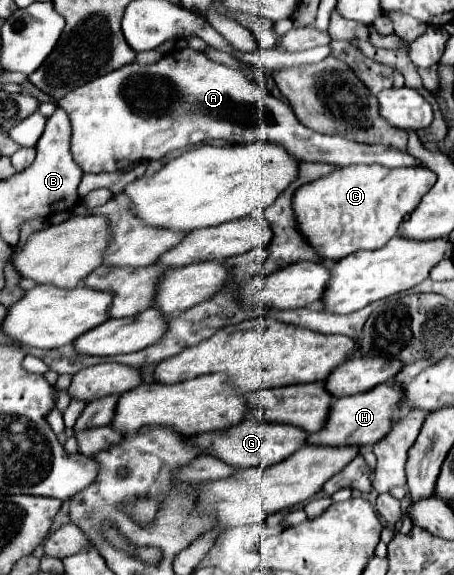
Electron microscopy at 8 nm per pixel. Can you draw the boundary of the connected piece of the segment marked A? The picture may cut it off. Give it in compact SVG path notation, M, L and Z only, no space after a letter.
M191 48L173 50L155 64L127 64L71 90L57 106L69 114L73 124L71 152L75 162L83 172L93 174L123 170L139 160L159 160L167 152L209 140L245 144L259 138L283 142L303 162L329 162L339 168L351 164L419 166L419 160L409 152L383 144L359 144L305 128L289 104L263 92L239 70L213 62Z

